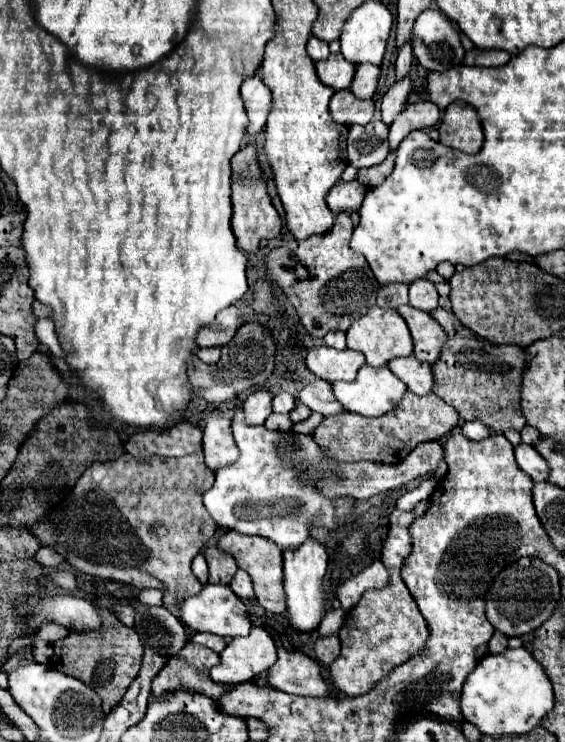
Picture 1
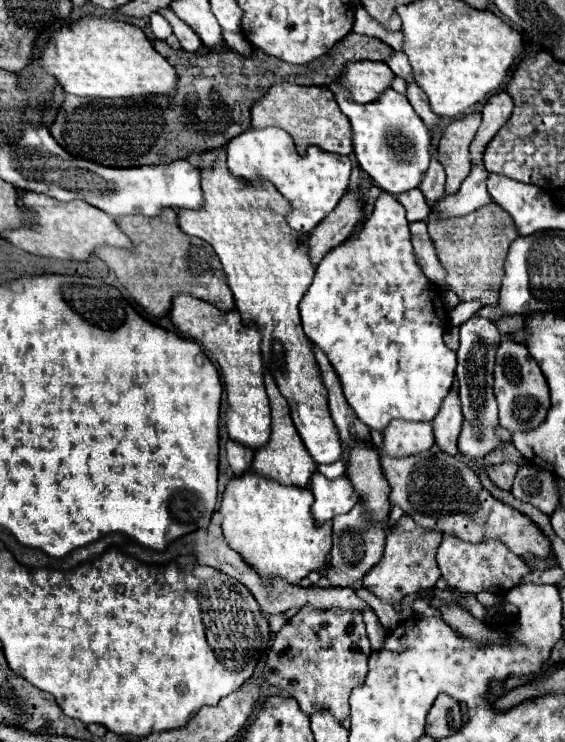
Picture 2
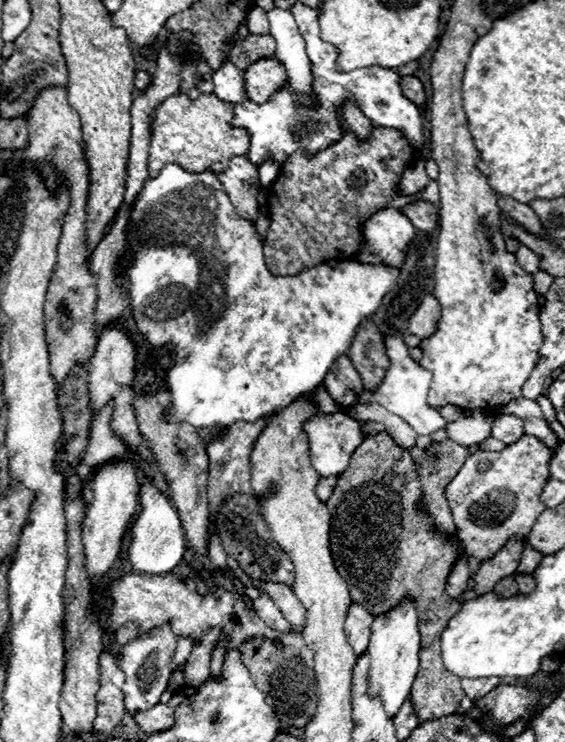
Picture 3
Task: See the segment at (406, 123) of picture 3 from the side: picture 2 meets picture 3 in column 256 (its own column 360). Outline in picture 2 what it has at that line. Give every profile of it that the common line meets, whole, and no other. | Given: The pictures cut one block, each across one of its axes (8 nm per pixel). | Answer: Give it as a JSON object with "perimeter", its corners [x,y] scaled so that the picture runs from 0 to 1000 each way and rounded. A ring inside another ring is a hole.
{"perimeter":[[[598,111],[581,116],[595,127],[598,143],[619,162],[627,208],[637,226],[673,251],[680,259],[712,261],[743,251],[750,229],[761,224],[761,175],[733,151],[715,127],[687,119],[678,128],[651,140],[630,140],[612,135],[612,119]]]}

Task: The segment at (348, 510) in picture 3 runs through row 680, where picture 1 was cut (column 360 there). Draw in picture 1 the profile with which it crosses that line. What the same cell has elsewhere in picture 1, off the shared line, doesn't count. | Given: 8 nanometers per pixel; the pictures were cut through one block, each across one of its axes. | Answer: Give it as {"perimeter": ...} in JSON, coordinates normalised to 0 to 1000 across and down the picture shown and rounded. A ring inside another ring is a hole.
{"perimeter":[[[719,528],[708,547],[680,561],[651,563],[627,555],[577,561],[552,588],[577,612],[584,612],[591,620],[602,623],[655,620],[676,625],[708,625],[743,596],[779,593],[807,571],[811,571],[811,555],[804,553],[804,547],[789,544],[772,531],[736,534],[729,528]]]}

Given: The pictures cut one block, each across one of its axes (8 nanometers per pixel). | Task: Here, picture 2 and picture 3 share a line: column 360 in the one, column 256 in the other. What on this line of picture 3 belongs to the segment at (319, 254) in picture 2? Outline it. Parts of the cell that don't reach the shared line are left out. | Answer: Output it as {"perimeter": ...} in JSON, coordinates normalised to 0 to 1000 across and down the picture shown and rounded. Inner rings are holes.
{"perimeter":[[[414,210],[404,218],[404,226],[386,235],[386,243],[393,245],[407,272],[418,280],[418,288],[435,294],[435,296],[453,296],[457,294],[457,256],[460,243],[457,243],[457,229],[450,229],[450,224],[442,224],[442,218],[435,218],[435,213],[428,210]]]}

